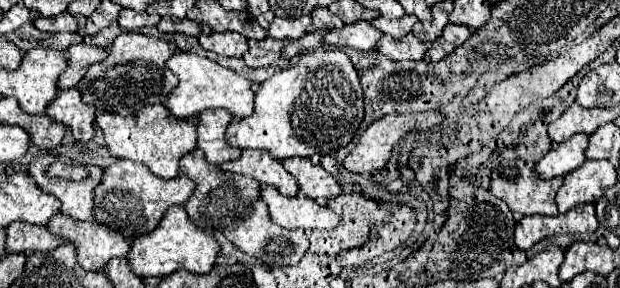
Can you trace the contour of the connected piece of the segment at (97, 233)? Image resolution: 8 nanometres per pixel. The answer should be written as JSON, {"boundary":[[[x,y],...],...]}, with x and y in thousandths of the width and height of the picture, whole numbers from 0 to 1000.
{"boundary":[[[105,740],[82,753],[76,788],[105,837],[124,851],[127,920],[140,941],[166,941],[176,899],[202,892],[215,844],[215,830],[205,830],[173,781],[160,781],[160,767],[124,767]]]}

